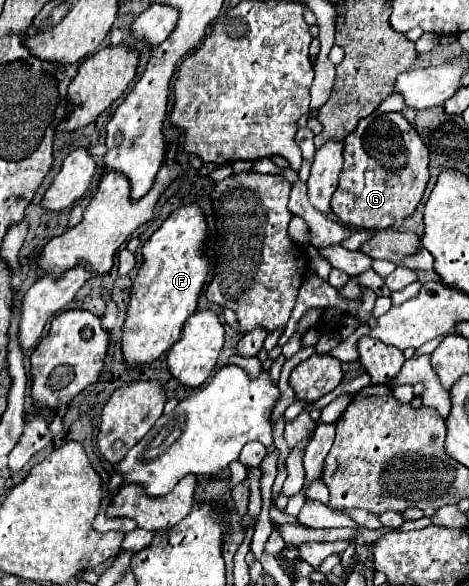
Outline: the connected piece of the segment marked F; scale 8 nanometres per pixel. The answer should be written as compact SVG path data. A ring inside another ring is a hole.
M190 203L190 205L176 209L142 247L144 263L138 269L138 275L136 275L136 281L132 287L132 299L128 305L128 317L126 317L124 329L122 329L124 331L122 353L124 353L124 359L128 361L128 365L152 363L154 359L158 359L164 351L168 351L180 339L182 325L196 311L198 297L200 297L200 293L206 285L206 279L208 279L210 263L208 263L208 257L204 253L206 235L208 235L206 215L198 203Z

